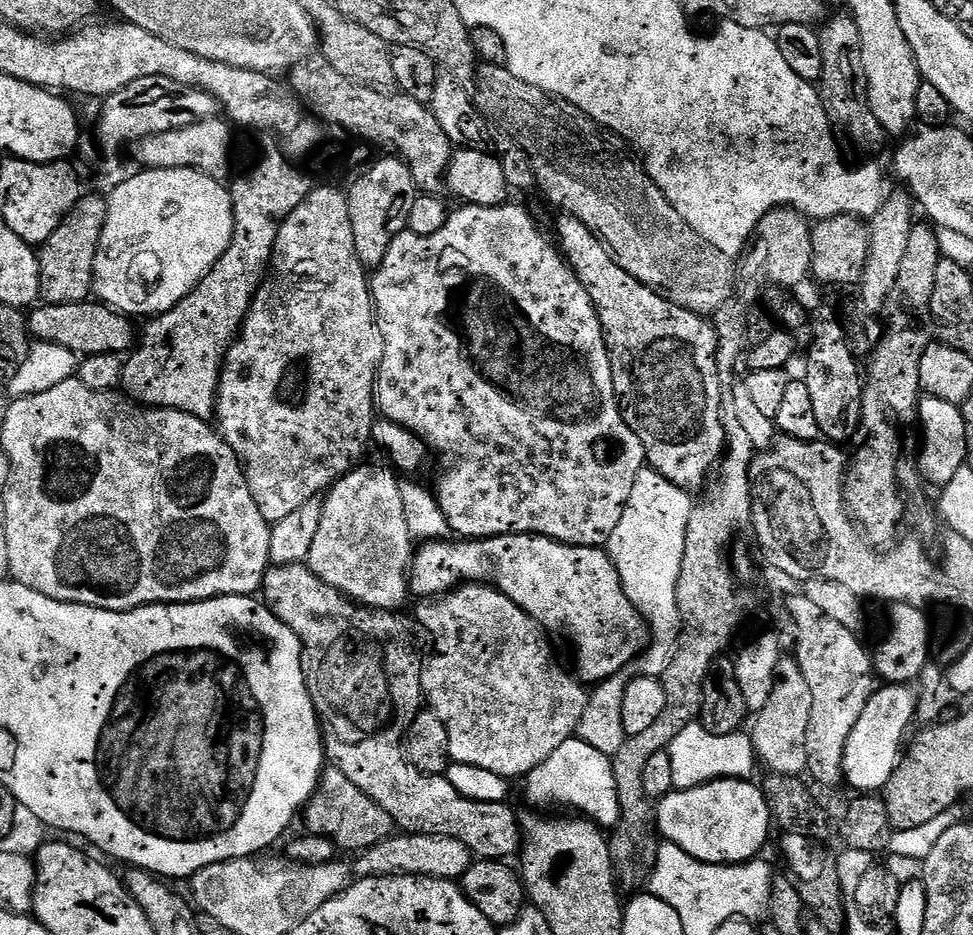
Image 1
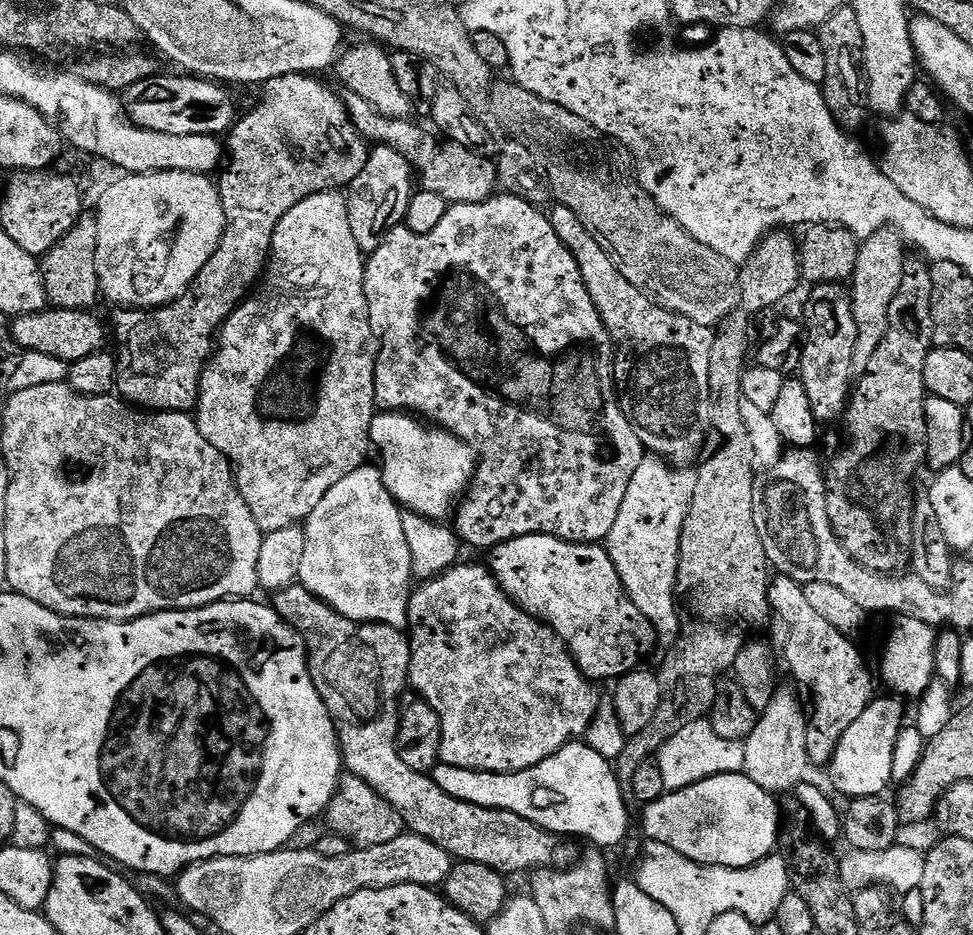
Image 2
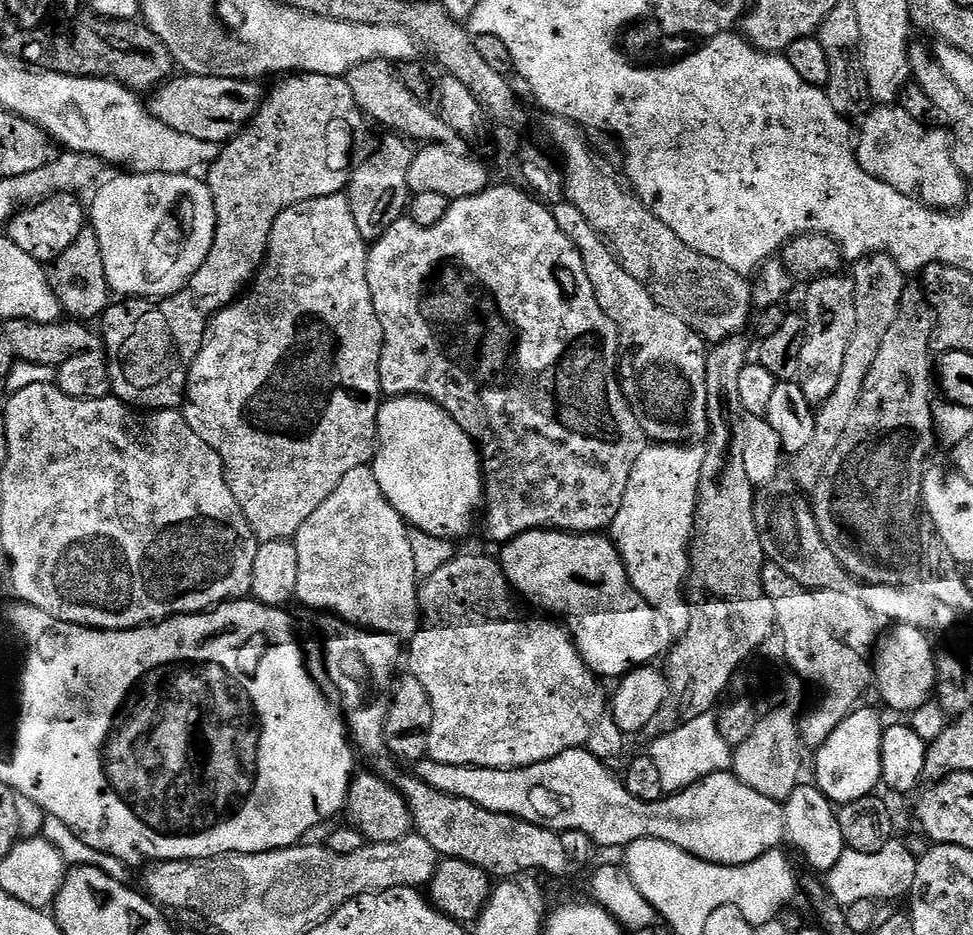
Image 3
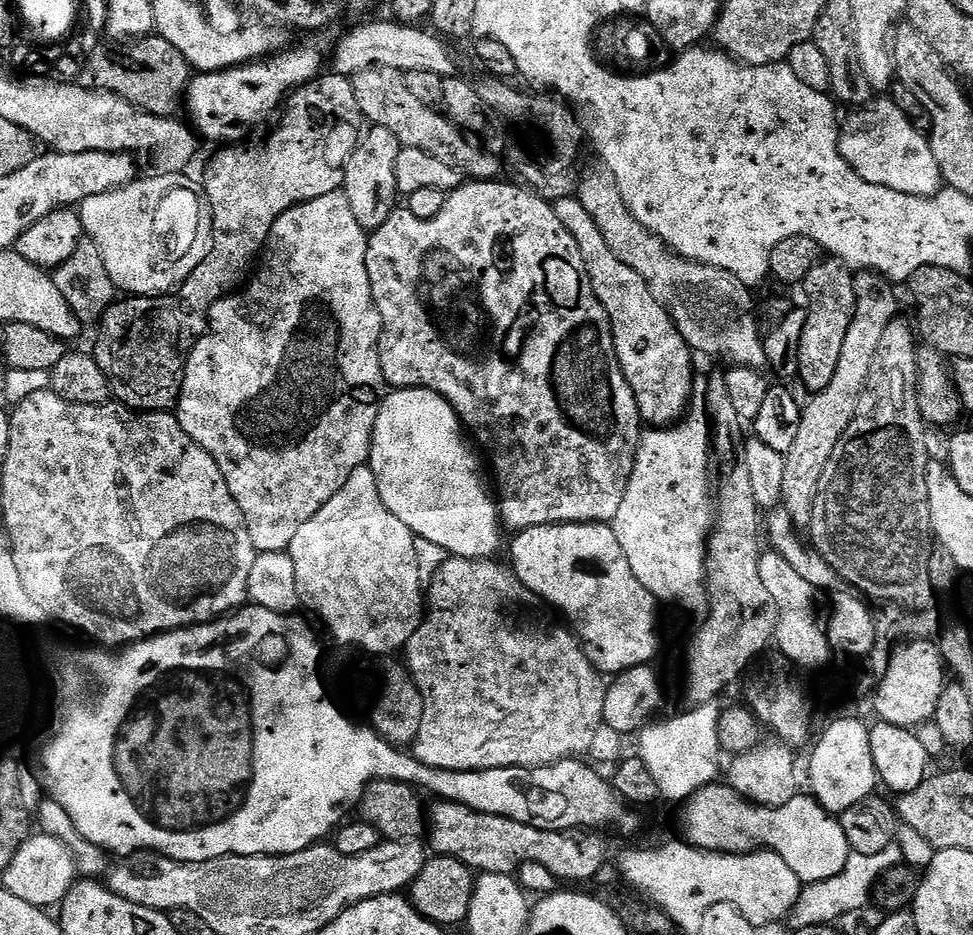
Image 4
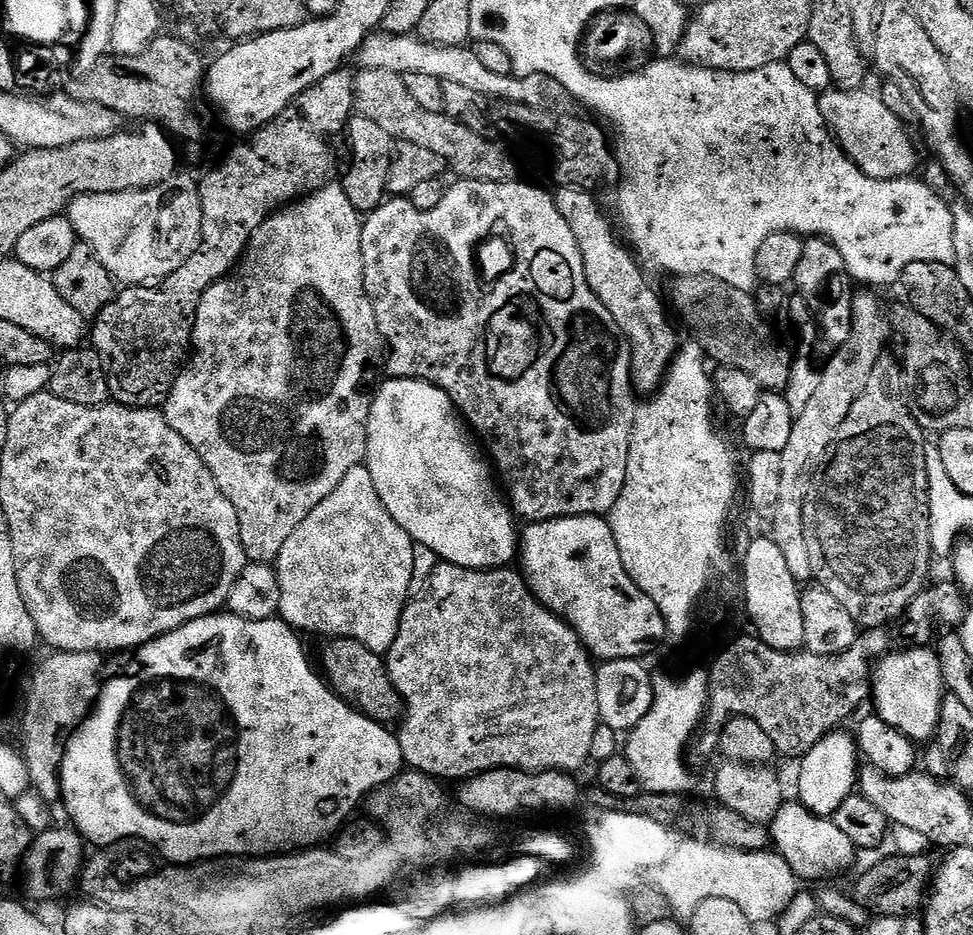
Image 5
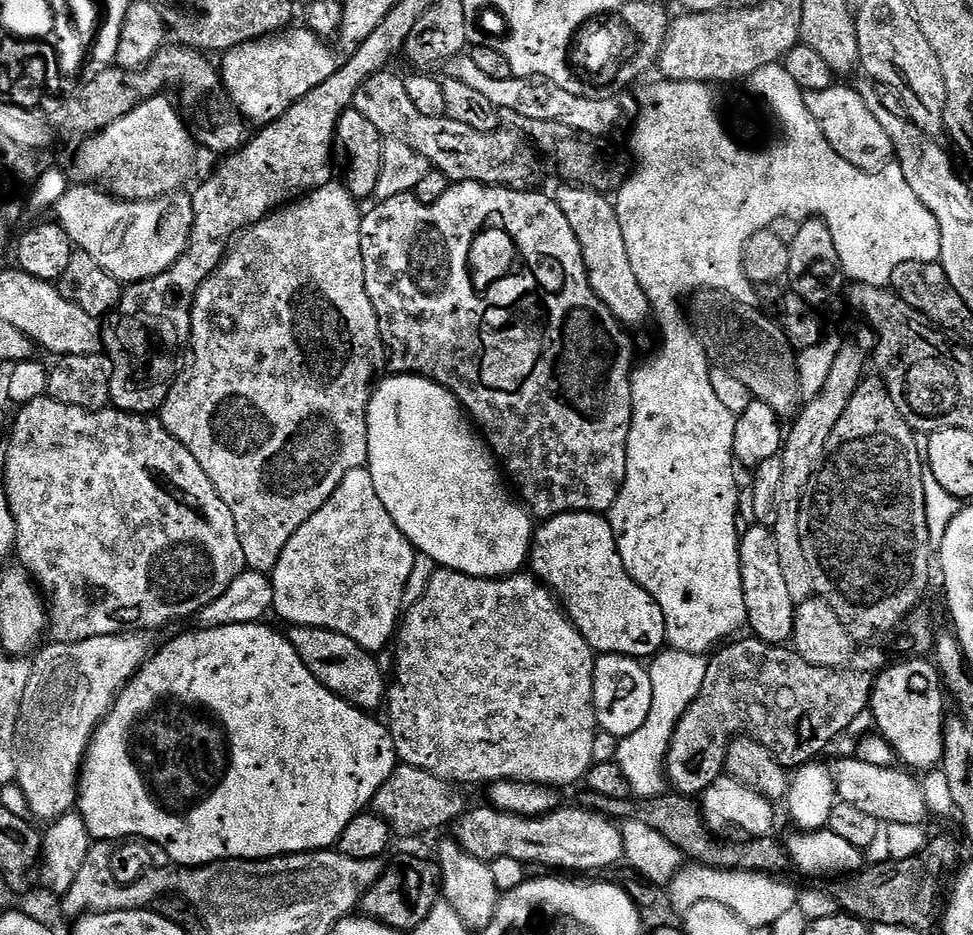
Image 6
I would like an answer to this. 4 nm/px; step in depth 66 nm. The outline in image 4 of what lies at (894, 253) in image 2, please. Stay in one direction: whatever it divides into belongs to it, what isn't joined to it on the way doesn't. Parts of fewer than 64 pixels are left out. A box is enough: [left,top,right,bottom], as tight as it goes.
[782,270,898,530]

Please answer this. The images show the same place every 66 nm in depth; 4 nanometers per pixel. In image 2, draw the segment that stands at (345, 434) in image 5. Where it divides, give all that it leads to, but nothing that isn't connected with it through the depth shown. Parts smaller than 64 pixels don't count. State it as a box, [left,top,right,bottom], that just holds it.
[194,190,378,534]

